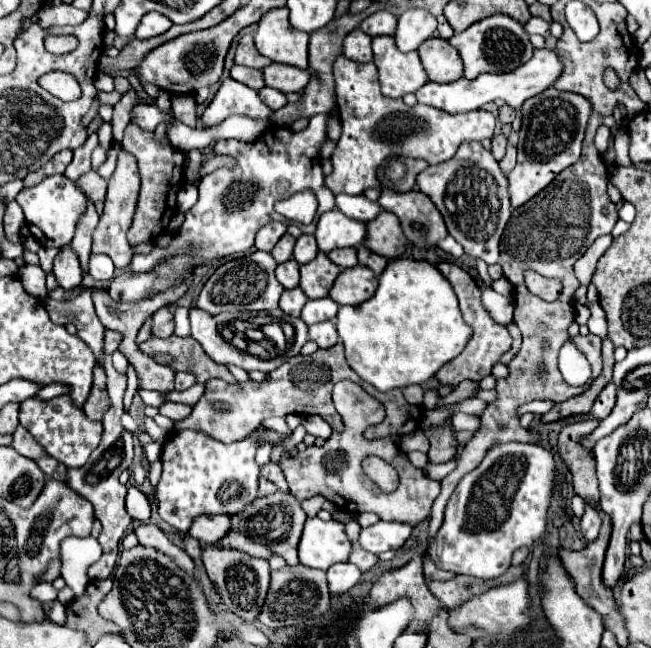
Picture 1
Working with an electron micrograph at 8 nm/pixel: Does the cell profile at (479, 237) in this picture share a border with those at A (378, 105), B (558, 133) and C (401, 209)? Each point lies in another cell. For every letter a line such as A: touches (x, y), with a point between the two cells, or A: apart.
A: touches (454, 153)
B: touches (508, 193)
C: touches (437, 209)

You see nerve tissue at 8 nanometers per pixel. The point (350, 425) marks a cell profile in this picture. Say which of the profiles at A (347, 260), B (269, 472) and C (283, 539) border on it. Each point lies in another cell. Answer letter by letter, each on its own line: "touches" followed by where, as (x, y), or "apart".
A: apart
B: touches (284, 476)
C: touches (295, 496)

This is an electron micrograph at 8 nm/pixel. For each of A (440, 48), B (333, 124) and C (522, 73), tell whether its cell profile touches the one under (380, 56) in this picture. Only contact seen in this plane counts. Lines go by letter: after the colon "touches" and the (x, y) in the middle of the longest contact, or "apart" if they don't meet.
A: touches (423, 65)
B: apart
C: touches (421, 86)

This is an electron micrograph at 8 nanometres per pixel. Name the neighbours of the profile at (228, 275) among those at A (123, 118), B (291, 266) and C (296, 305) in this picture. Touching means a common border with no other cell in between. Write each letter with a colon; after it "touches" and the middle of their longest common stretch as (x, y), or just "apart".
A: apart
B: touches (277, 278)
C: touches (280, 297)

